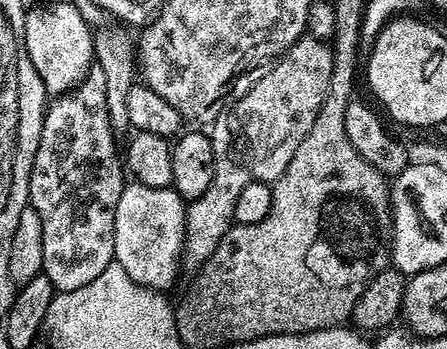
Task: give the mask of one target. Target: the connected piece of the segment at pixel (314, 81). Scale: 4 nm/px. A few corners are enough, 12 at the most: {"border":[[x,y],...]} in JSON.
{"border":[[304,35],[210,126],[213,183],[186,206],[184,270],[274,183],[331,86]]}

